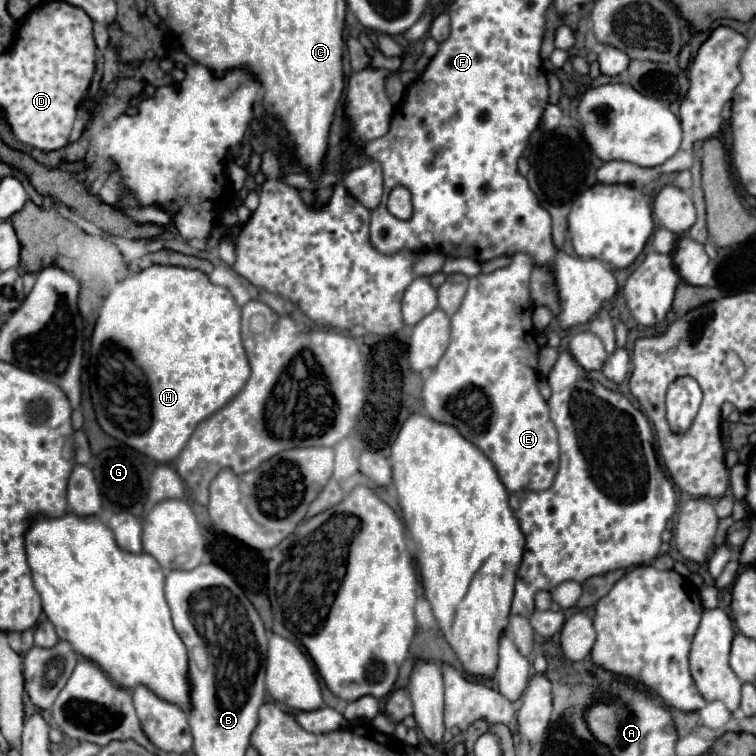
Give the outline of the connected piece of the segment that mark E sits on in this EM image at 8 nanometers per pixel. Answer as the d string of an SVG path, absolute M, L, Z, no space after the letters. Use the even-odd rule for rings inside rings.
M518 252L510 266L470 278L468 292L458 312L450 318L450 346L440 364L424 380L420 396L428 418L456 426L468 442L488 456L508 492L546 490L552 486L558 472L558 434L550 420L548 404L538 390L538 374L534 370L538 362L538 344L532 326L532 304L528 300L532 268L532 258Z

